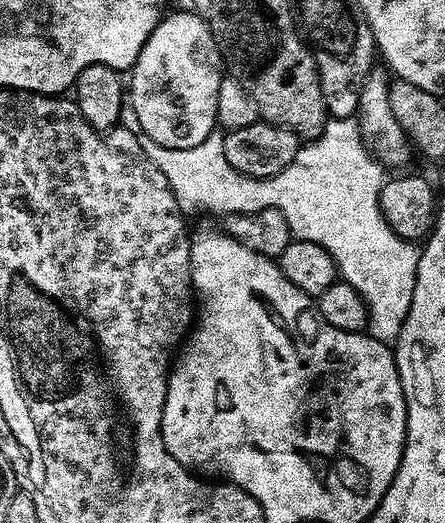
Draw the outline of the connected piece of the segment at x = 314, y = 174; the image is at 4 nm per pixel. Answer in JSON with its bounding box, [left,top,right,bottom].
[119,104,421,343]

